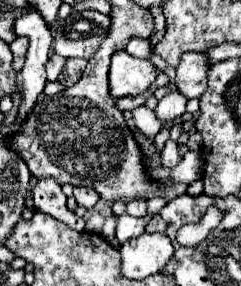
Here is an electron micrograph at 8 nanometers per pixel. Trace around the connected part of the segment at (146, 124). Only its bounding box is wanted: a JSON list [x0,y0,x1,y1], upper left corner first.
[133,106,173,136]

